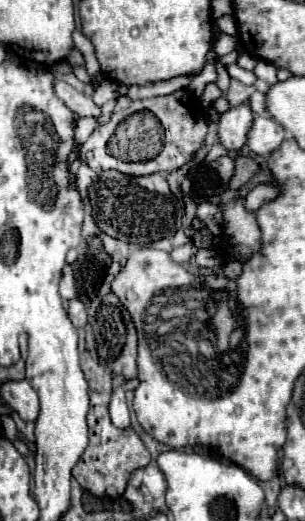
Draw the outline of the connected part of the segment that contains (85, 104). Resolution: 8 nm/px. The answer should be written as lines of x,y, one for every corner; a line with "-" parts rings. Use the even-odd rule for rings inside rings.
56,80
54,82
54,92
56,96
78,116
100,116
100,108
92,102
92,98
84,96
82,92
78,92
76,88
72,88
70,84
66,84
64,80

